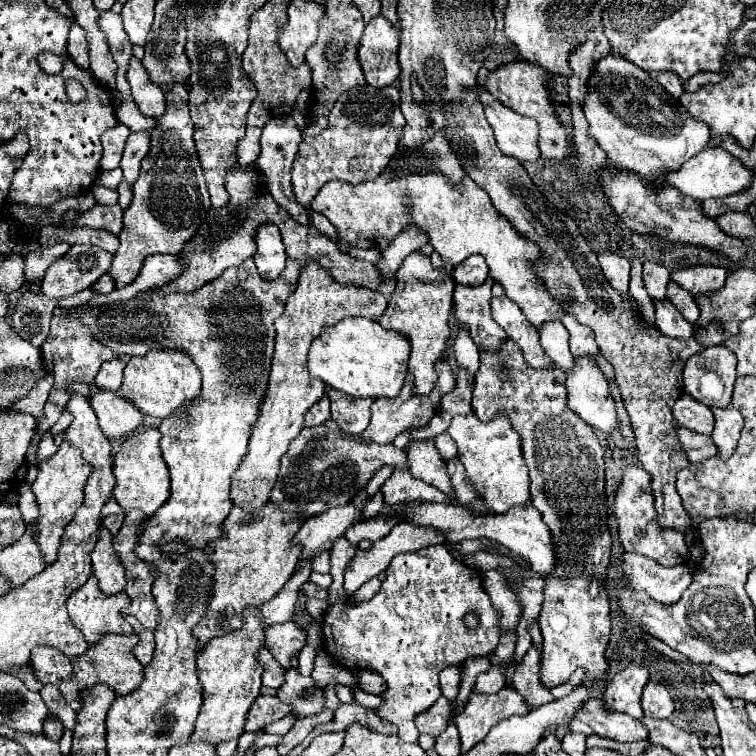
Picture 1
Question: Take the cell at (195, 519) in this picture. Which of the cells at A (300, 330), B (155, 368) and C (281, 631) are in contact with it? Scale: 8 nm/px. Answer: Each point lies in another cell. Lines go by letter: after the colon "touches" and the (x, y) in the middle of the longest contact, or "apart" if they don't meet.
A: touches (267, 387)
B: touches (196, 368)
C: apart

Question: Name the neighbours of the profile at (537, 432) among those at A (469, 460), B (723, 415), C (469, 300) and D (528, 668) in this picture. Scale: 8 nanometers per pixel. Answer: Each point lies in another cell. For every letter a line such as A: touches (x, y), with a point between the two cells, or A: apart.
A: touches (520, 443)
B: apart
C: touches (495, 350)
D: touches (539, 678)

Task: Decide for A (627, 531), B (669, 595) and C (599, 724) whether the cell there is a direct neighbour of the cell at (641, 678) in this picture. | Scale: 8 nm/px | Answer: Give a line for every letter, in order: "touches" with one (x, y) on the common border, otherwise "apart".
A: apart
B: apart
C: touches (618, 710)

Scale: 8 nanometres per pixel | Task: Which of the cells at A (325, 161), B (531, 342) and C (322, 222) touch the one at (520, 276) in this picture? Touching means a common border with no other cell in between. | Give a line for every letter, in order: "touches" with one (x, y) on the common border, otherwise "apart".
A: touches (344, 182)
B: touches (521, 311)
C: touches (328, 220)

